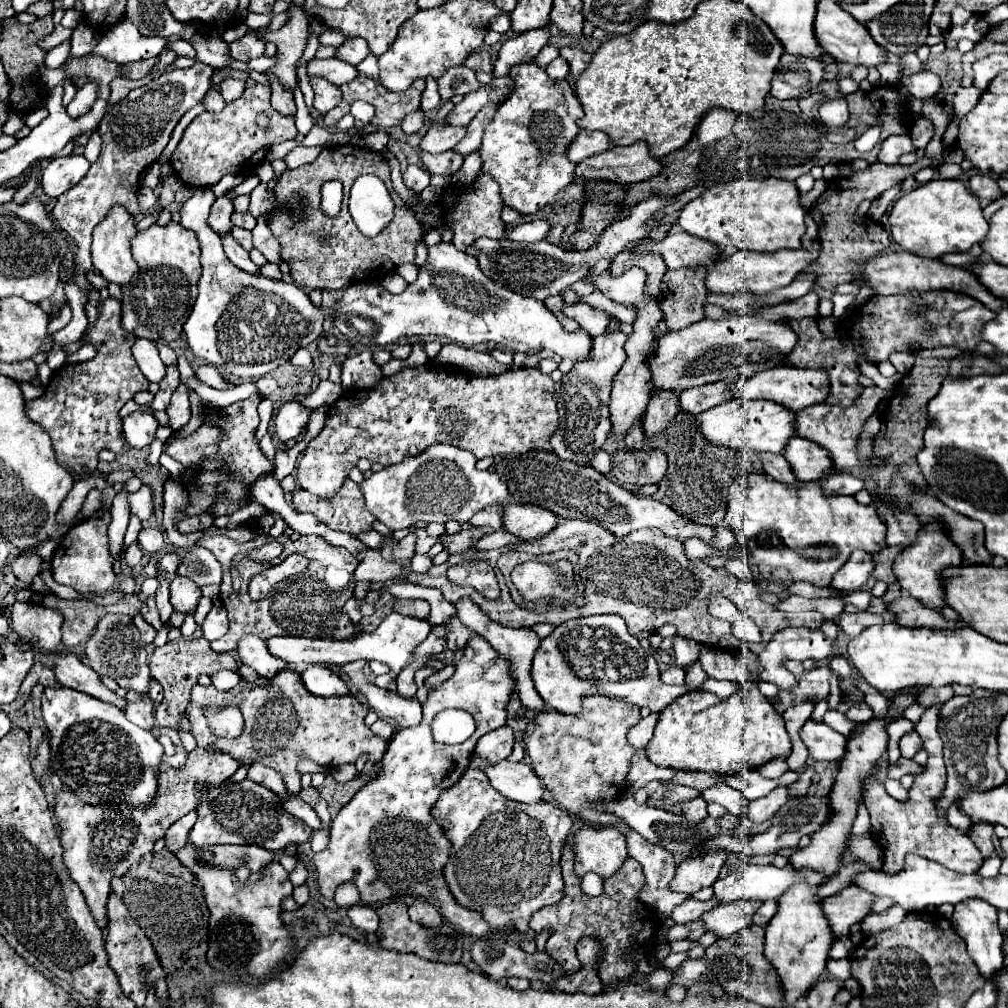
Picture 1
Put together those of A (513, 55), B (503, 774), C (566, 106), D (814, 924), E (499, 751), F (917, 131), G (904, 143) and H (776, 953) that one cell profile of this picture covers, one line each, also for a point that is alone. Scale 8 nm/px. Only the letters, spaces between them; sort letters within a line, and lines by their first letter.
A
B
C
D H
E
F
G

